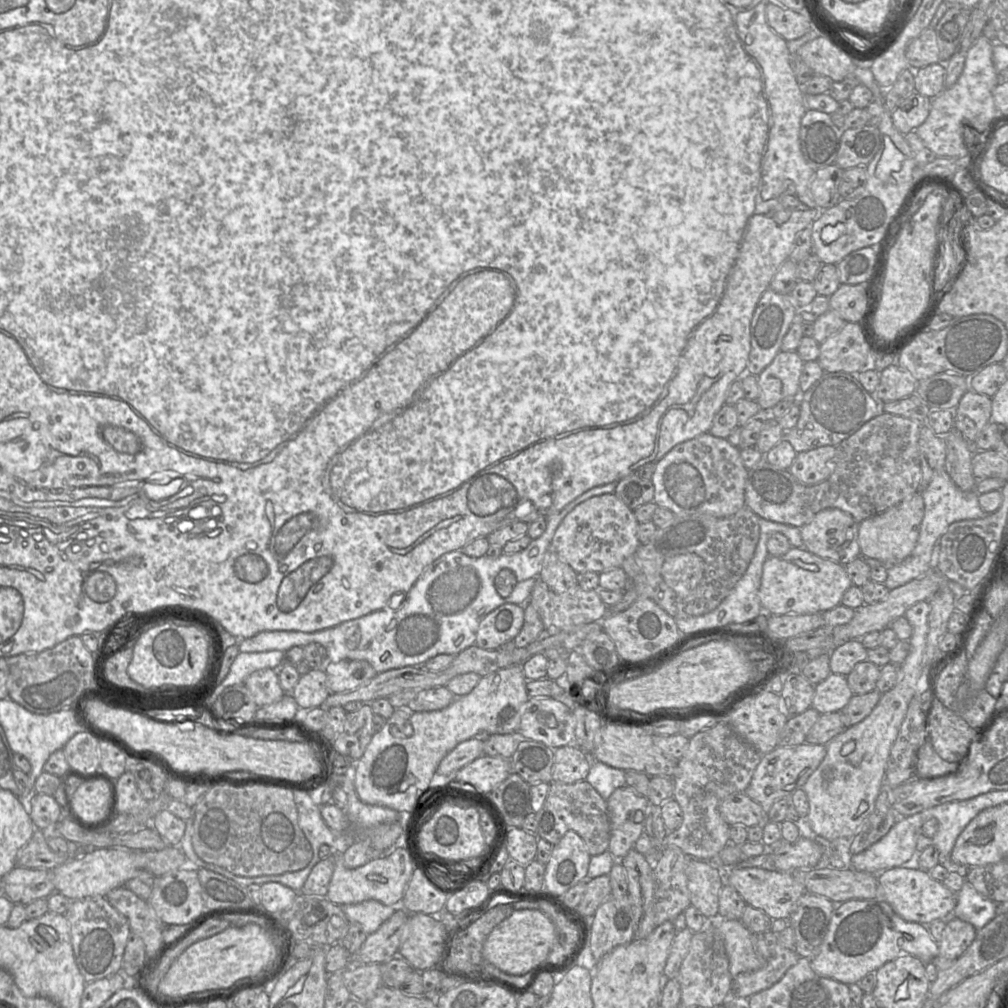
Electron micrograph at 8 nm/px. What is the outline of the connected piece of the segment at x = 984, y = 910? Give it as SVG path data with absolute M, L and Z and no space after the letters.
M965 881L956 896L953 917L972 924L980 930L989 923L996 914L997 903L981 895L969 881Z

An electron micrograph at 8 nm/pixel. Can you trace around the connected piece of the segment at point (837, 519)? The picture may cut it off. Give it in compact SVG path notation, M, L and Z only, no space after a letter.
M828 508L802 526L800 534L809 552L846 565L860 557L858 525L848 513L838 508Z

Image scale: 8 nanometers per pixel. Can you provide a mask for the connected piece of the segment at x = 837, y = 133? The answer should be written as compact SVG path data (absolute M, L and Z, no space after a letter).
M806 110L800 123L800 145L811 168L817 170L835 163L842 133L829 114Z

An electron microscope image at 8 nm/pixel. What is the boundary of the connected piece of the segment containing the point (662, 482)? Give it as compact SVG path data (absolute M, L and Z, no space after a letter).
M710 432L677 444L656 463L651 478L654 485L653 501L675 515L708 514L723 518L735 514L746 506L745 483L748 469L743 464L740 450L727 439L716 437Z

